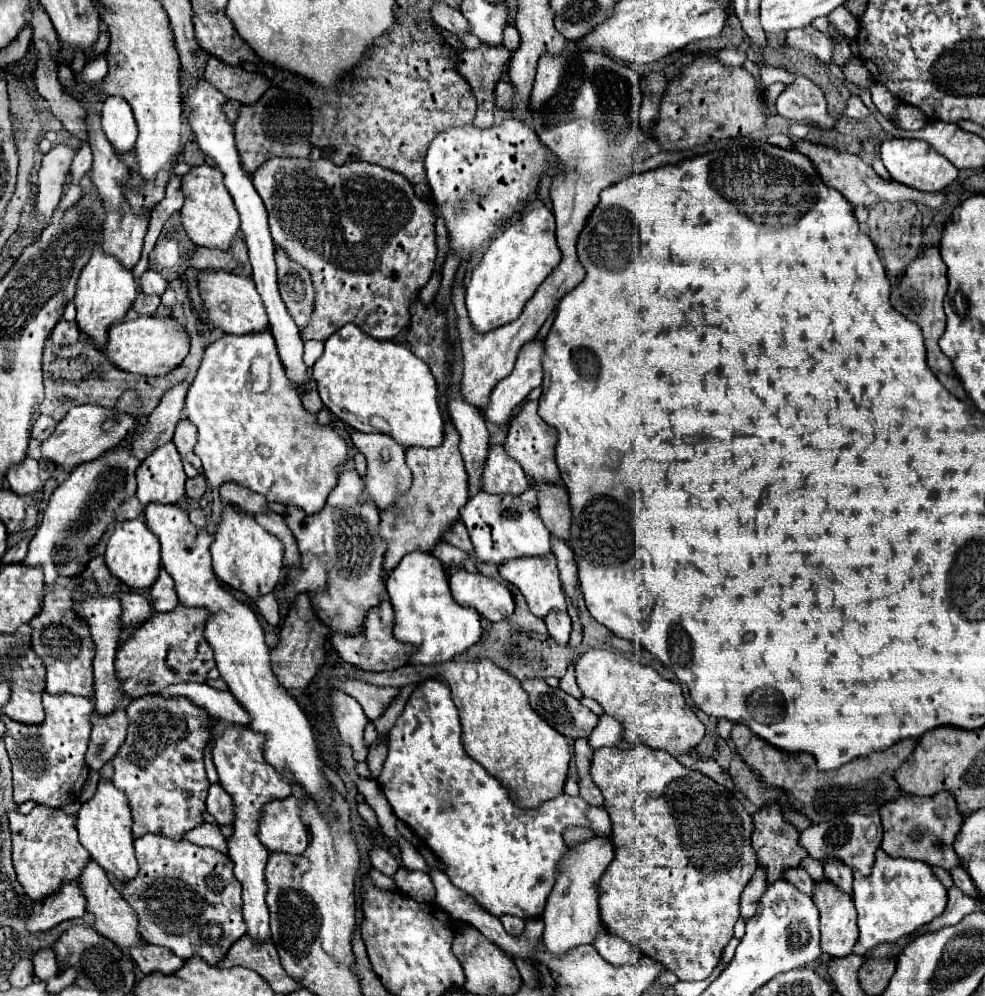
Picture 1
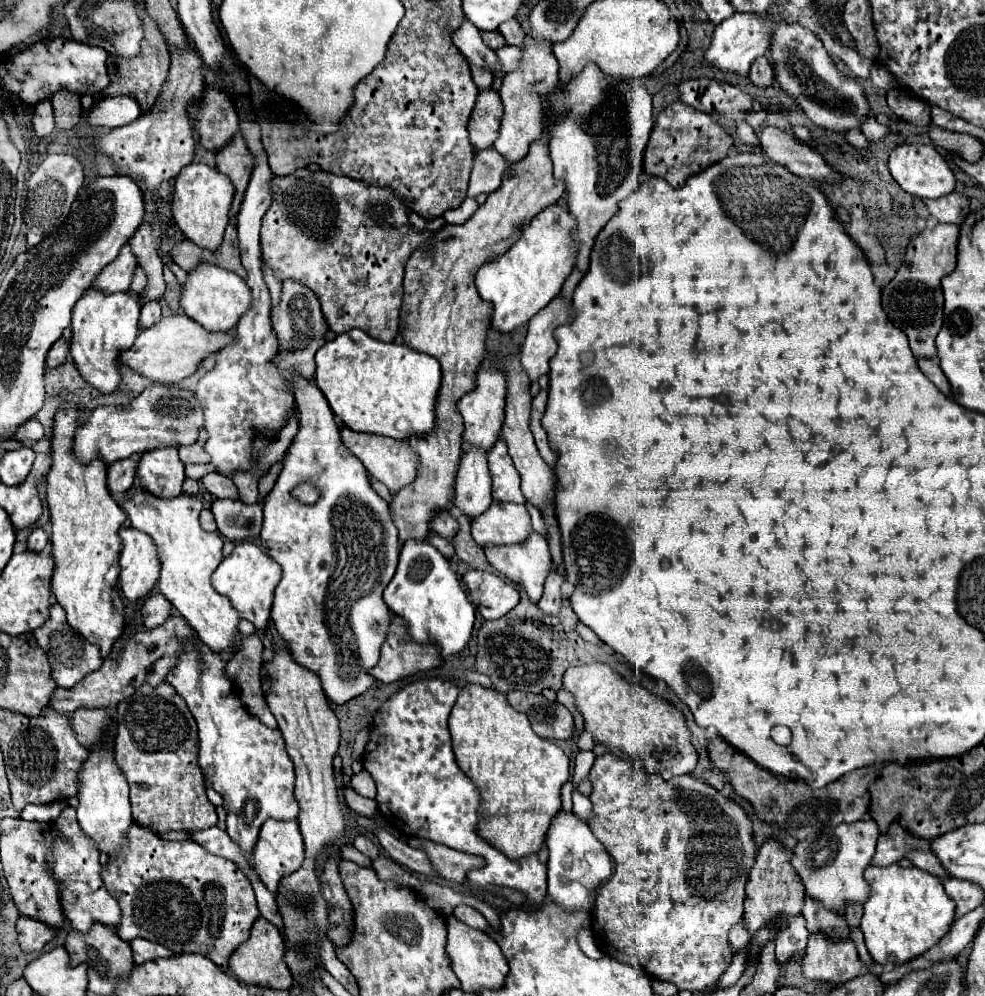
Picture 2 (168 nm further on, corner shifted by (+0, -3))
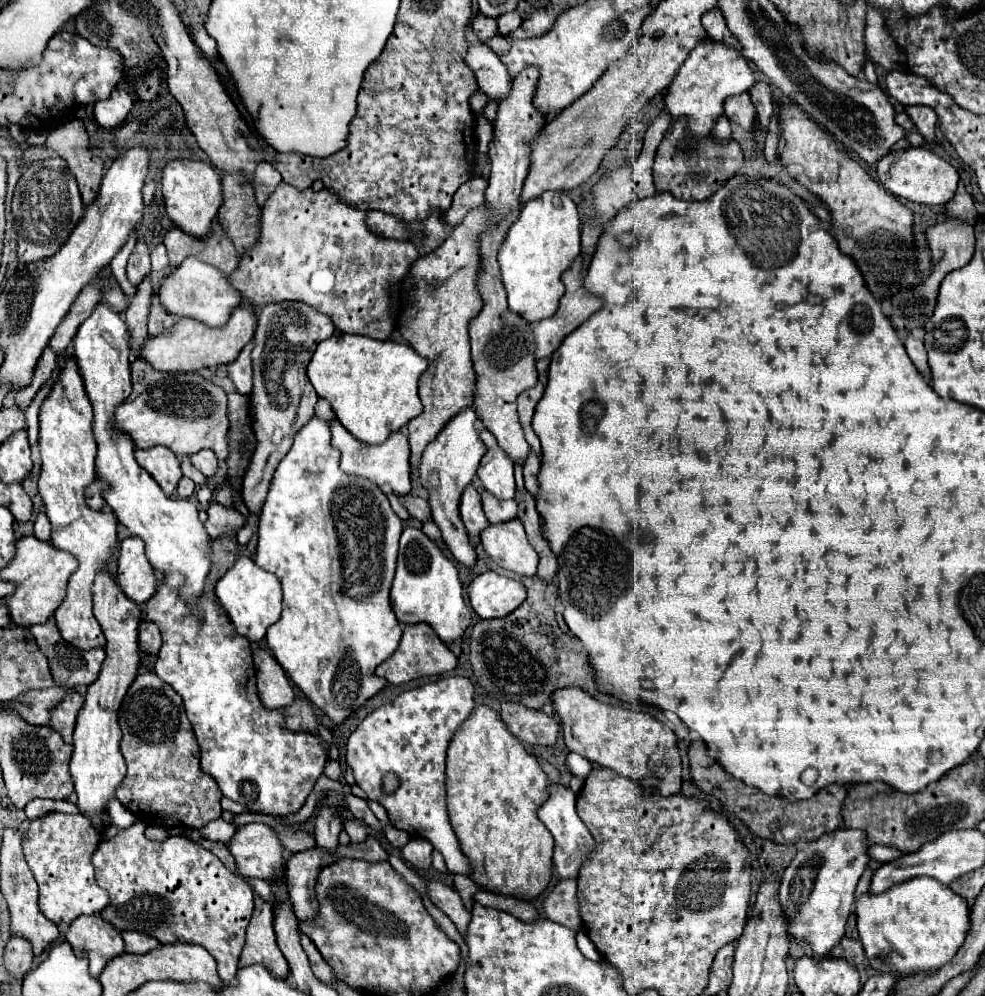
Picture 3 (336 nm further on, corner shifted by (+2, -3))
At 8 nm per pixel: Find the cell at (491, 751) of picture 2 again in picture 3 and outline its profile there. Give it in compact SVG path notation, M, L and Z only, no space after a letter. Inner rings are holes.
M477 704L469 718L457 728L447 750L447 808L453 830L463 846L463 852L473 864L471 878L491 892L519 898L535 898L541 894L551 878L553 840L545 824L537 818L537 810L547 800L549 778L543 772L539 760L523 748L517 736L511 734L501 716L485 706Z

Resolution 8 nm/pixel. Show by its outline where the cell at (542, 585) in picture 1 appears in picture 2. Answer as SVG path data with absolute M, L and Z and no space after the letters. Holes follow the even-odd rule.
M531 532L529 540L523 544L507 544L507 546L485 546L485 556L489 564L513 580L517 586L523 586L533 602L539 602L543 594L543 584L551 568L551 554L547 548L547 540Z

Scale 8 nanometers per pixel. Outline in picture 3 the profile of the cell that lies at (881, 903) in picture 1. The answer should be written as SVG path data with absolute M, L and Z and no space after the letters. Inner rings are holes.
M921 876L895 884L891 892L881 892L879 896L871 896L871 892L859 896L857 930L873 970L911 976L941 968L955 956L969 930L969 908L965 898L957 896L949 886Z

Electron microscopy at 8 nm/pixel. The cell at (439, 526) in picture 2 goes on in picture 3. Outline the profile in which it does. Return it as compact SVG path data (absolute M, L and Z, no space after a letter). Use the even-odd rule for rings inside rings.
M409 494L409 496L405 496L403 506L405 506L405 508L409 510L409 514L411 514L413 518L417 518L419 522L431 520L431 508L429 508L429 502L427 502L427 500Z

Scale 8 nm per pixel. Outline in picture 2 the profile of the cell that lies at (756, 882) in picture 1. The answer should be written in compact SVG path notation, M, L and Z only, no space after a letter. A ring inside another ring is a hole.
M743 924L733 926L733 930L729 932L729 946L731 946L733 956L735 956L739 950L743 950L743 948L747 946L747 942L749 942L749 932L745 930L745 926L743 926Z

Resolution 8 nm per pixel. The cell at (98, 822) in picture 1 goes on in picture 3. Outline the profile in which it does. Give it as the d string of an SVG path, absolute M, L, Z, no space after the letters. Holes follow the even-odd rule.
M101 572L95 578L93 584L95 592L95 608L93 614L97 622L101 624L101 630L107 638L107 658L103 662L103 668L99 672L99 678L87 686L85 704L79 712L75 734L73 734L73 756L71 756L71 778L77 792L77 808L79 812L91 820L91 824L101 832L107 832L111 828L109 824L109 800L115 798L115 792L125 776L125 760L119 752L119 740L121 740L121 728L117 724L117 710L121 706L121 700L131 686L131 682L137 676L139 670L139 622L141 622L141 608L129 600L121 588L113 582L109 572Z

